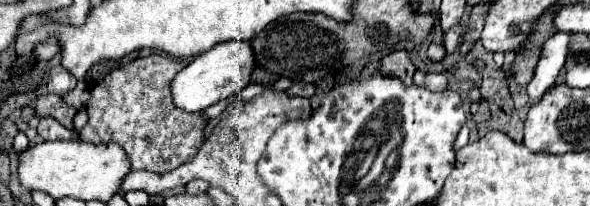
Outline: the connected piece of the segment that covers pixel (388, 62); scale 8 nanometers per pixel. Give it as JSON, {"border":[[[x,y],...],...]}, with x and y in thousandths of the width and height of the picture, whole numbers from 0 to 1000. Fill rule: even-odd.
{"border":[[[671,248],[671,257],[658,257],[654,277],[647,277],[641,345],[644,364],[675,374],[685,413],[698,413],[698,364],[705,335],[698,335],[698,296],[688,248]]]}

